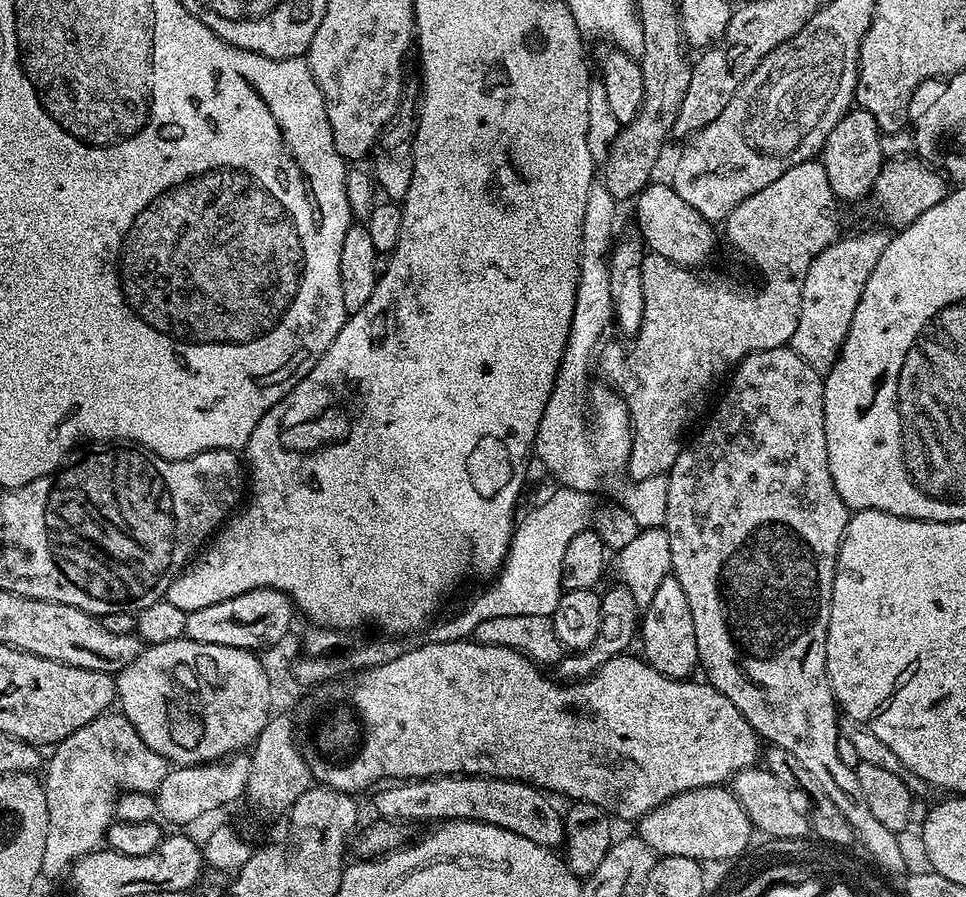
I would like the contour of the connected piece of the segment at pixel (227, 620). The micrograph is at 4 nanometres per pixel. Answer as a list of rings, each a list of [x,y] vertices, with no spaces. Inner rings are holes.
[[[259,588],[226,602],[214,602],[214,606],[202,606],[202,610],[187,613],[184,636],[194,642],[206,642],[214,646],[234,646],[249,650],[272,648],[284,640],[294,617],[292,599],[276,588]]]

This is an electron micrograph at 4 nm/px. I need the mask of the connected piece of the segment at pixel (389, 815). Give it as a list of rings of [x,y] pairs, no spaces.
[[[432,776],[429,780],[406,780],[392,782],[381,787],[372,804],[376,807],[375,815],[381,820],[436,820],[432,822],[447,822],[450,820],[473,820],[481,826],[493,828],[502,826],[502,830],[510,830],[514,834],[522,834],[522,838],[530,838],[543,848],[559,849],[564,844],[564,822],[561,813],[551,804],[549,797],[541,789],[522,780],[503,780],[489,776]]]

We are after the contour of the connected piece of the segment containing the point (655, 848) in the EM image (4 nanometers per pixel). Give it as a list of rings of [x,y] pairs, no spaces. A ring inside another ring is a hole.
[[[713,786],[711,788],[695,788],[686,790],[682,794],[674,794],[666,802],[662,802],[638,820],[638,835],[657,857],[677,856],[678,858],[694,858],[701,862],[707,860],[732,860],[735,856],[743,857],[749,851],[753,843],[754,829],[746,810],[736,801],[731,791],[724,786]]]

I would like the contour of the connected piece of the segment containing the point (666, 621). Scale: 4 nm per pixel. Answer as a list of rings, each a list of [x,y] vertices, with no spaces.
[[[669,574],[664,579],[658,590],[654,590],[654,598],[650,598],[643,609],[638,624],[638,644],[644,647],[643,659],[663,676],[682,680],[697,671],[698,642],[694,638],[694,618],[690,614],[690,602],[686,602],[686,590],[682,590],[675,576]]]

